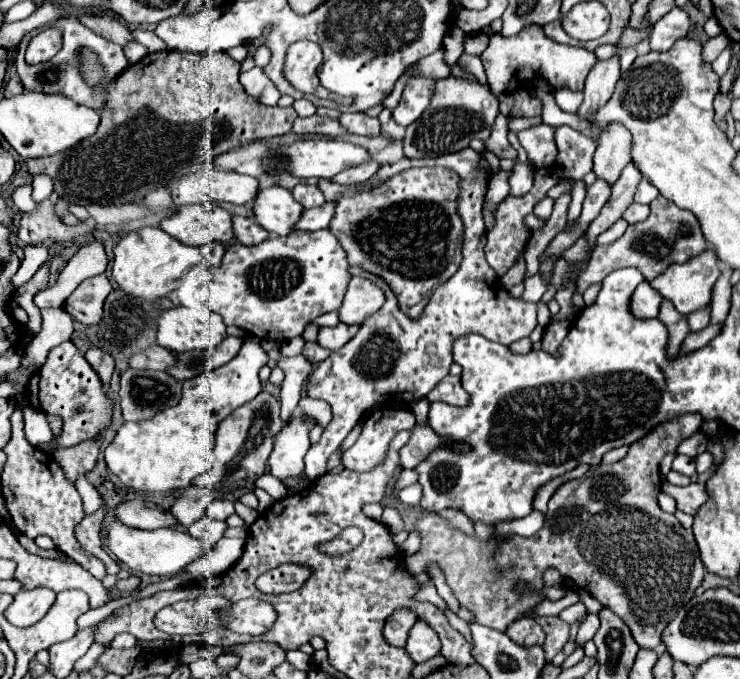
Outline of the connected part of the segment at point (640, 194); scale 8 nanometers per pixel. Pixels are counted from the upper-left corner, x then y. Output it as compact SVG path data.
M643 177L638 184L638 190L636 190L636 196L634 200L636 202L642 202L642 204L649 204L659 195L658 190L650 184L647 178Z

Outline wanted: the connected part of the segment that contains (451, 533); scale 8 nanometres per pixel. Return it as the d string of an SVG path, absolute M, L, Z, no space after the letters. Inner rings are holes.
M684 414L664 422L640 442L634 442L624 460L608 466L600 464L590 476L562 484L548 502L542 530L530 538L468 538L438 514L424 516L414 526L422 534L420 550L406 558L406 564L412 574L422 574L428 572L428 562L436 560L458 602L474 614L474 622L500 632L520 616L532 614L534 606L544 600L540 594L544 572L556 568L604 608L620 616L636 644L650 650L650 646L660 644L664 626L694 596L704 578L704 564L692 530L686 530L674 514L666 514L656 500L660 492L660 460L666 454L676 454L680 442L696 434L700 426L700 414ZM596 514L598 522L590 522ZM520 582L528 586L524 592L516 590Z

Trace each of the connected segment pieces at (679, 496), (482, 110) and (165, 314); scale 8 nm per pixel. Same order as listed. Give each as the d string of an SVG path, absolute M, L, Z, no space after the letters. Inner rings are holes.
M670 482L662 484L662 490L666 494L670 494L672 498L676 498L676 504L678 504L678 510L686 512L686 514L696 514L698 508L706 502L708 494L706 494L706 486L704 484L698 484L698 482L692 482L690 486L674 486Z
M446 76L436 80L432 102L424 114L406 128L404 154L408 158L428 158L442 156L448 152L460 152L470 144L470 138L488 140L492 124L498 116L498 98L492 94L490 86L478 80L464 80L456 76Z
M197 265L189 270L188 274L184 274L183 281L184 285L178 289L180 289L180 295L184 295L186 304L162 312L158 320L158 344L172 352L212 350L226 338L226 324L206 304L208 285L205 285L205 276L201 276L201 266Z

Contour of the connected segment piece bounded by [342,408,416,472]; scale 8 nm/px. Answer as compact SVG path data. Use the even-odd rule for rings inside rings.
M384 408L384 410L376 412L376 414L370 414L370 418L364 422L364 430L362 430L360 438L356 440L356 444L344 452L342 464L348 470L354 470L354 472L374 470L376 466L380 466L386 460L386 454L388 454L392 438L398 432L402 432L402 430L414 428L414 424L416 424L416 420L414 420L412 412L408 412L408 410L390 410L390 408Z

